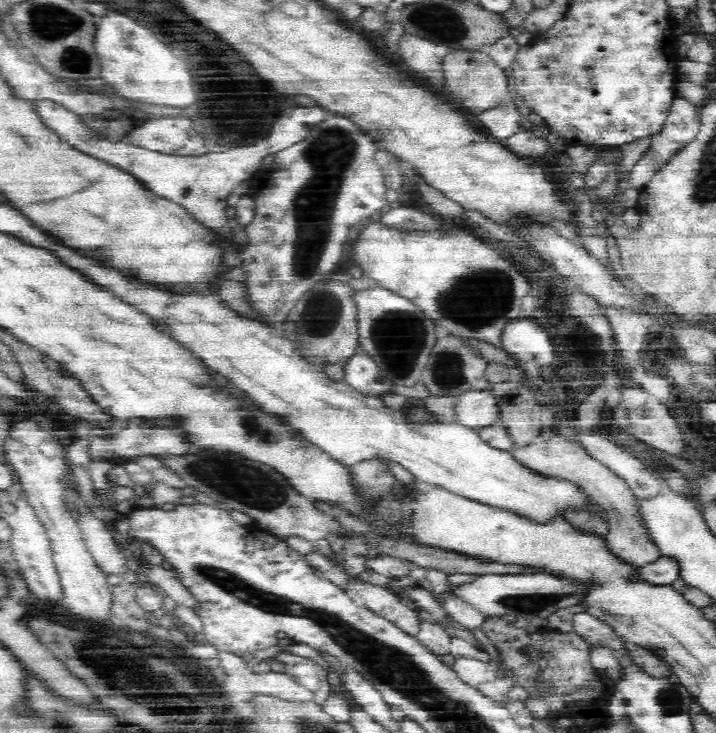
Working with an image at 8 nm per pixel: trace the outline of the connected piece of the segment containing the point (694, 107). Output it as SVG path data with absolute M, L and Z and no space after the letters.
M677 95L674 98L674 105L666 118L665 124L657 134L651 136L650 148L646 150L642 158L634 164L629 173L629 184L639 191L642 191L645 184L662 168L665 168L674 158L682 152L684 146L692 142L700 131L700 116L698 116L699 103L686 101L685 98Z

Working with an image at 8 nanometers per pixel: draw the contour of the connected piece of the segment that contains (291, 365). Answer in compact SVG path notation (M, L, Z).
M52 246L50 249L68 265L86 270L86 274L98 278L98 282L114 286L122 299L136 302L154 320L166 322L172 334L178 334L182 342L202 354L205 363L244 392L246 398L260 403L266 412L286 416L290 424L300 427L306 437L318 442L318 446L344 464L353 466L357 460L372 457L394 460L424 482L438 482L456 494L502 505L534 519L549 519L556 511L566 511L570 505L579 505L588 497L565 480L537 476L521 468L511 460L510 451L486 444L478 429L458 422L408 422L402 412L392 410L379 397L369 396L344 380L332 380L322 366L298 351L294 341L272 326L226 310L217 302L217 296L166 298L166 294L154 294L154 290L138 290L138 286L122 282L118 274L110 274L110 270L90 266L84 256L68 248Z

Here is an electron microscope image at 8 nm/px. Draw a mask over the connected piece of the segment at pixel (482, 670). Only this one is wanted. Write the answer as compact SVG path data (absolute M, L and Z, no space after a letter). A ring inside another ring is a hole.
M494 656L494 660L490 663L474 658L458 657L455 658L452 668L464 684L473 687L483 682L492 681L504 672L496 656Z

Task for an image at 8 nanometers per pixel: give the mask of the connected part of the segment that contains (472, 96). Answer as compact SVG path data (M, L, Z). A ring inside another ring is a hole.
M454 47L443 56L443 84L467 109L488 110L498 104L510 103L513 99L505 69L484 52L466 47Z

